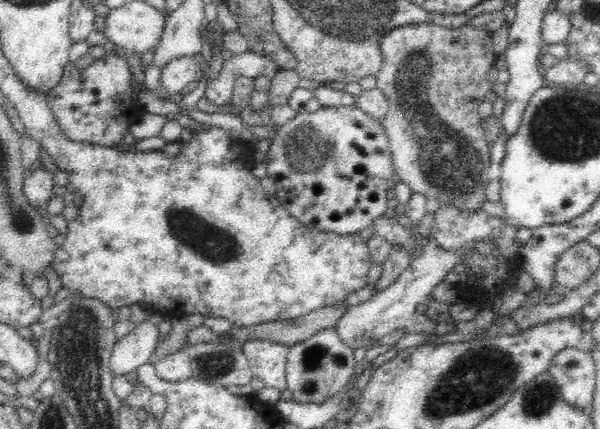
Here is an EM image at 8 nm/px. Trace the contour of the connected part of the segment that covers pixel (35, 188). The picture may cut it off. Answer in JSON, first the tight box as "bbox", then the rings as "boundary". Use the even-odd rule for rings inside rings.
{"bbox":[23,165,55,215],"boundary":[[[36,165],[28,172],[24,180],[23,192],[27,202],[43,215],[45,215],[48,203],[54,196],[52,193],[52,188],[55,186],[53,176],[53,174],[49,173],[41,165]]]}

